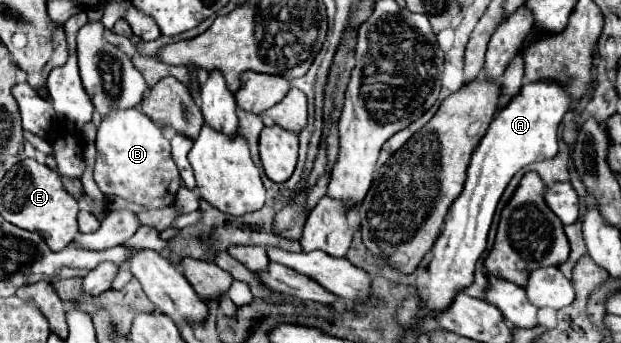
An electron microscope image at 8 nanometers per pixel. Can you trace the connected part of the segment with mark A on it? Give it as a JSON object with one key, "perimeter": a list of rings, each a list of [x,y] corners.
{"perimeter":[[[535,81],[521,87],[511,101],[497,111],[481,143],[473,151],[467,169],[467,181],[461,195],[451,205],[443,231],[433,245],[433,257],[427,265],[429,283],[419,291],[425,301],[425,311],[443,311],[451,305],[457,291],[473,281],[475,261],[487,247],[487,233],[493,221],[495,207],[509,185],[511,177],[529,163],[551,159],[557,153],[557,127],[569,111],[573,97],[555,81]]]}

